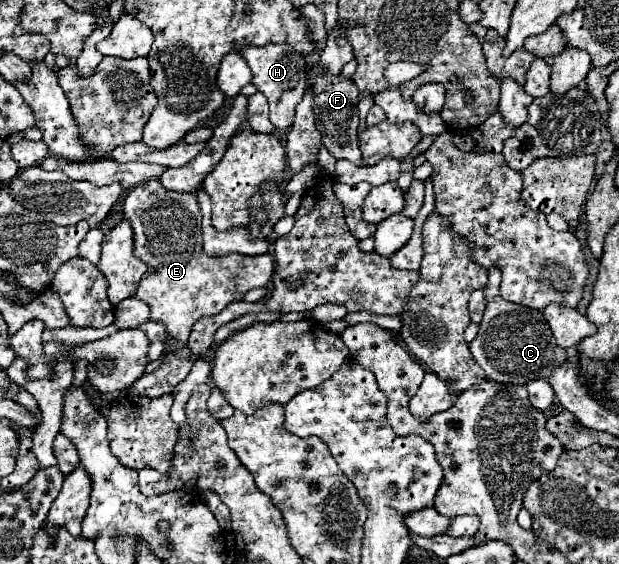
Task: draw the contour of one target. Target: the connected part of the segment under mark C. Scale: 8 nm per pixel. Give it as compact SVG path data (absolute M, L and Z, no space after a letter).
M488 270L488 284L484 288L486 310L484 320L470 350L474 360L484 368L486 378L498 384L528 384L536 378L548 378L566 360L566 350L562 350L540 310L530 310L520 304L506 302L500 296L500 270Z

